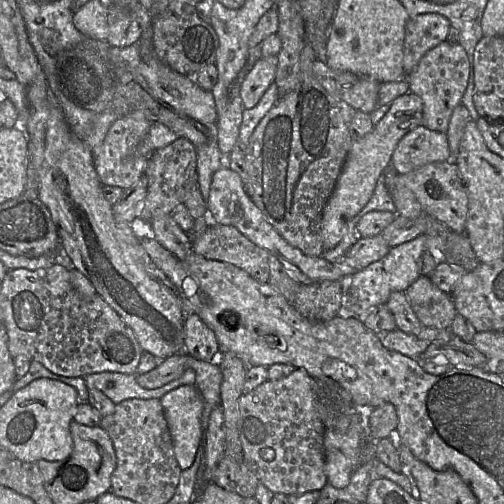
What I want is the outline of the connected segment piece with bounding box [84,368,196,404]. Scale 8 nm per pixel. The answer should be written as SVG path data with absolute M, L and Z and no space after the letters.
M187 368L185 372L177 379L156 389L145 389L141 387L134 374L125 374L120 372L99 372L88 374L84 377L88 390L98 389L105 394L112 402L120 402L137 399L161 399L167 392L182 386L195 385L195 371Z

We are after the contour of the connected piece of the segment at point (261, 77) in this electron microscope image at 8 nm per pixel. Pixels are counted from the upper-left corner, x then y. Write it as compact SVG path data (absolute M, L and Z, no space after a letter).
M277 55L261 57L246 72L239 87L239 94L245 109L256 106L265 91L274 83L277 64Z

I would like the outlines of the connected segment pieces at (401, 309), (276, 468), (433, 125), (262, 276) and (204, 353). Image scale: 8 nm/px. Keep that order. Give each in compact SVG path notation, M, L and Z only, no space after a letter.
M392 292L386 302L392 313L396 329L428 342L449 342L456 338L449 329L437 329L423 325L412 310L404 292Z
M295 368L285 378L267 380L239 399L238 432L244 461L259 482L270 491L284 495L302 495L320 491L327 484L324 456L325 426L320 416L317 379L303 369Z
M448 40L441 42L430 49L418 62L418 64L406 74L410 92L418 95L423 102L422 124L430 130L447 133L452 112L461 104L466 91L469 77L469 60L466 50L460 43L453 44Z
M211 221L202 233L192 238L192 251L208 260L232 264L260 283L269 280L270 253L233 226Z
M197 314L186 316L184 323L184 352L204 362L216 362L220 353L215 333Z

